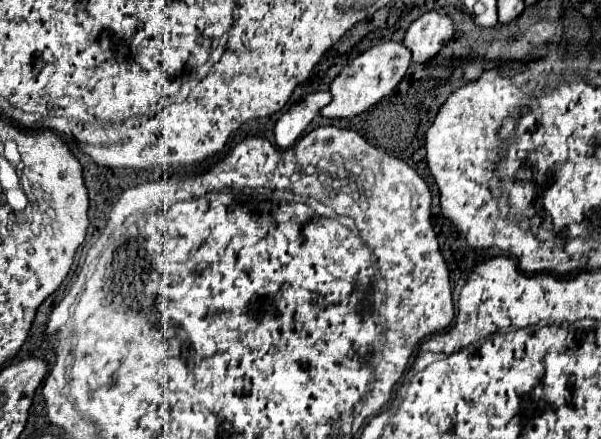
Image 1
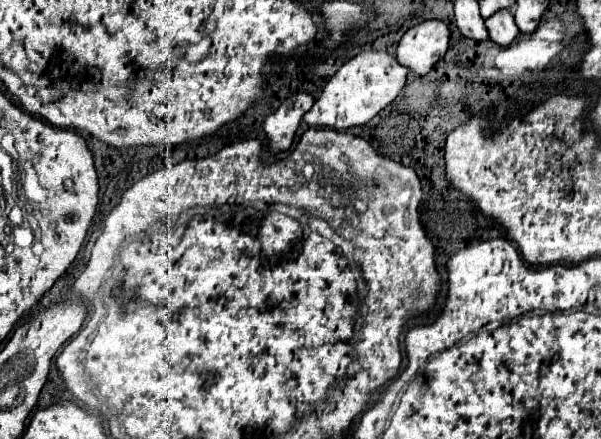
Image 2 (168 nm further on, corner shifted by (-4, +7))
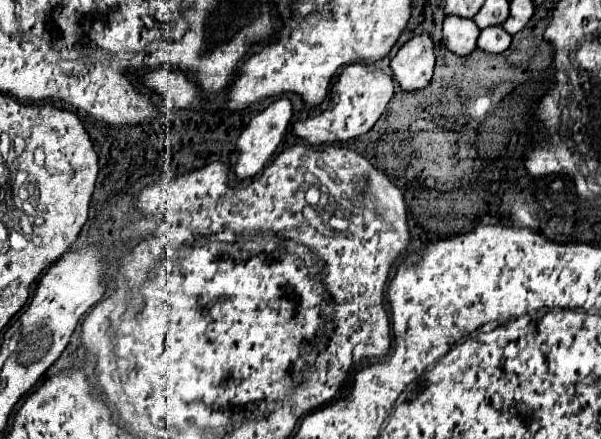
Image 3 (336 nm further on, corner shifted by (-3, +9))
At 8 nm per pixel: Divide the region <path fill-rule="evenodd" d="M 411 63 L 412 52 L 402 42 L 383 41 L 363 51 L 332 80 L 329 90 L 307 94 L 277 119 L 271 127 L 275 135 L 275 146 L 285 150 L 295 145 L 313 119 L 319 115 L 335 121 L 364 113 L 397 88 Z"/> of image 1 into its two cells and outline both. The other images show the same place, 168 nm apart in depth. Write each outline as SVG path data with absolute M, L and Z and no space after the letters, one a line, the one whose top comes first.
M383 41L363 51L332 80L329 91L332 92L333 99L331 103L320 110L321 116L335 121L364 113L369 107L379 103L382 98L389 96L397 88L406 76L406 70L411 63L412 52L402 42Z
M329 90L317 91L294 103L271 127L275 135L275 146L285 150L295 145L313 119L321 115L320 110L331 103L332 99Z

